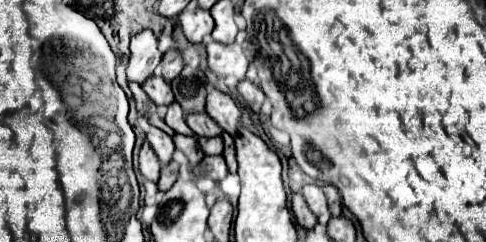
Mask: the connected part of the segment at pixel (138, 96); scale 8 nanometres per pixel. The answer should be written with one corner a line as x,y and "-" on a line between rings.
130,83
130,91
132,91
132,97
134,97
134,101
136,101
136,109
138,109
152,125
156,125
158,129
166,131
168,135
174,135
174,133
170,133
170,127
164,123
164,119
158,117
156,109
154,109
154,103
152,103
152,99
144,93
144,89
142,89
138,83

